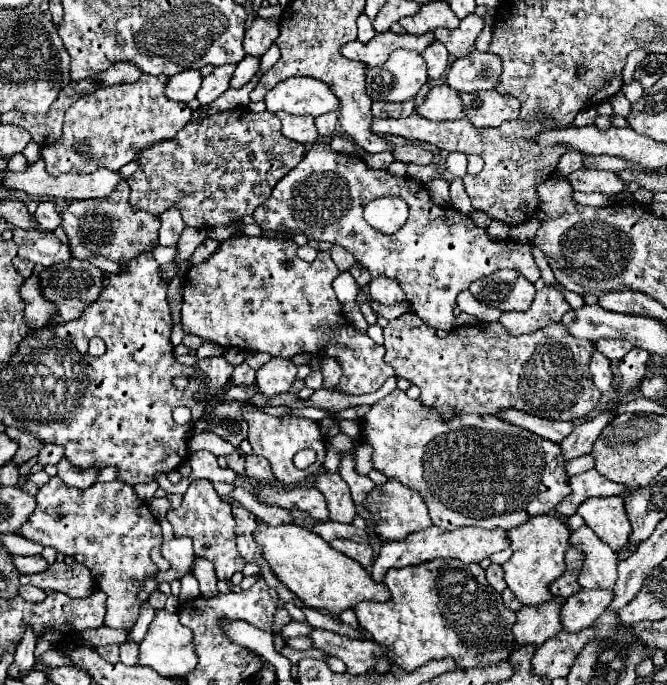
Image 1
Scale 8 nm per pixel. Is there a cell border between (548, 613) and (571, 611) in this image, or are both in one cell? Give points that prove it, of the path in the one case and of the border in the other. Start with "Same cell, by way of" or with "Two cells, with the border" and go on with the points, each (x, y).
Two cells, with the border (563, 630), (559, 618), (559, 612), (562, 608), (562, 605), (565, 603), (565, 600)

